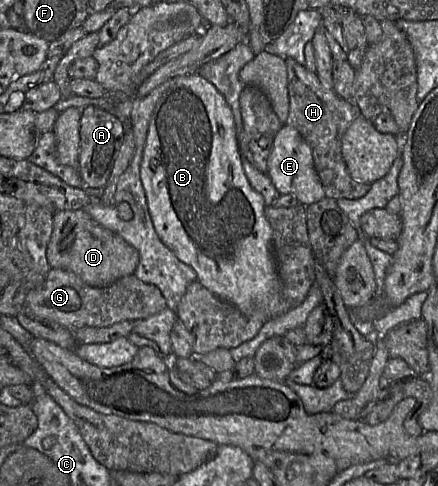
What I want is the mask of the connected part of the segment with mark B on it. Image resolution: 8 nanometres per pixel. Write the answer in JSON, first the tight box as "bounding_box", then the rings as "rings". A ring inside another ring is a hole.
{"bounding_box":[140,72,285,319],"rings":[[[198,72],[169,80],[169,87],[158,100],[150,119],[140,177],[159,238],[195,270],[198,282],[246,315],[264,311],[271,319],[285,313],[281,282],[272,254],[273,230],[265,216],[264,197],[251,187],[244,172],[229,104]]]}

